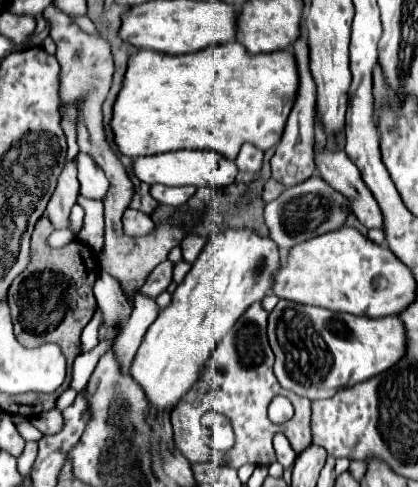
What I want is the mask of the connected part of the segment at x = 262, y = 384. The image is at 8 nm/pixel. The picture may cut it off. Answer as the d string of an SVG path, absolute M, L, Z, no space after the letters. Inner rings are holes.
M254 303L246 309L246 313L234 323L234 329L222 339L220 349L212 353L208 365L202 371L202 377L192 385L192 389L178 401L178 405L172 409L172 425L174 425L174 445L176 449L194 463L196 457L196 441L194 441L194 421L200 421L202 415L210 409L226 415L232 421L236 443L232 449L220 453L220 459L224 465L230 465L234 469L242 467L244 463L252 465L270 465L276 461L272 437L276 433L284 433L294 451L300 453L310 445L310 401L304 397L298 397L296 393L290 393L280 387L278 379L274 377L272 365L274 365L274 353L266 339L266 319L268 313L262 309L260 303ZM274 395L284 395L294 405L294 417L282 425L276 425L268 419L266 407L272 401Z

